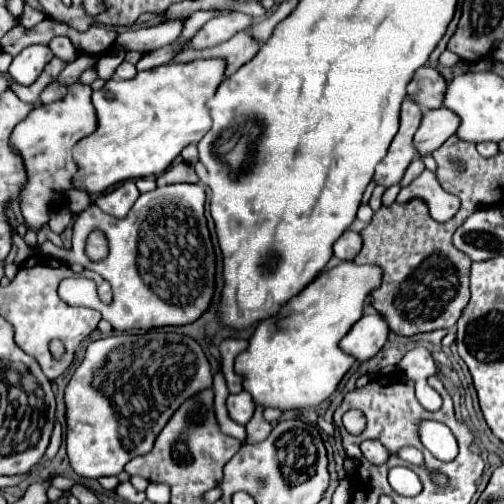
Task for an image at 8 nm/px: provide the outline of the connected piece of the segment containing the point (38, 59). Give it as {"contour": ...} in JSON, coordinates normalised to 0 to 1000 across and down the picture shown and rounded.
{"contour":[[[56,91],[52,99],[44,99],[28,123],[20,127],[16,143],[20,151],[40,163],[44,171],[60,171],[63,163],[71,163],[71,155],[83,147],[83,139],[91,135],[91,127],[107,115],[103,99],[91,91]]]}

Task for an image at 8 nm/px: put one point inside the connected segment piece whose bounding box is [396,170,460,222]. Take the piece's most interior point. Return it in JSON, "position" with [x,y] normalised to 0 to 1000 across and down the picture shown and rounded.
{"position":[877,407]}

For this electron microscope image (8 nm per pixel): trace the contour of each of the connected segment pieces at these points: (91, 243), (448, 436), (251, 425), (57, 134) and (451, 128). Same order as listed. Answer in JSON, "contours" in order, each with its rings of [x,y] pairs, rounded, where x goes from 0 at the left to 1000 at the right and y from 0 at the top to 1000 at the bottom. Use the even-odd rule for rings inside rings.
{"contours":[[[[183,456],[171,480],[171,500],[179,504],[179,516],[202,516],[214,504],[214,480],[206,472],[202,456]]],[[[833,833],[829,837],[829,865],[833,877],[869,909],[881,917],[893,917],[909,901],[909,881],[901,861],[889,853],[885,841],[865,833]]],[[[508,810],[500,833],[488,841],[488,877],[492,881],[512,881],[520,873],[532,869],[532,861],[540,857],[540,841],[532,841],[524,829],[520,829],[520,813],[524,810]]],[[[151,163],[135,171],[135,187],[123,198],[79,206],[60,218],[60,226],[28,254],[24,290],[48,313],[48,329],[56,341],[56,365],[44,377],[40,409],[48,437],[56,444],[56,484],[71,488],[71,456],[95,440],[99,409],[119,405],[119,377],[143,373],[135,361],[143,353],[147,325],[139,317],[139,294],[159,274],[183,266],[190,258],[190,226],[179,202],[183,175],[175,167]]],[[[889,214],[845,218],[833,242],[833,254],[821,266],[821,290],[833,313],[857,306],[885,274],[905,262],[913,234]]]]}

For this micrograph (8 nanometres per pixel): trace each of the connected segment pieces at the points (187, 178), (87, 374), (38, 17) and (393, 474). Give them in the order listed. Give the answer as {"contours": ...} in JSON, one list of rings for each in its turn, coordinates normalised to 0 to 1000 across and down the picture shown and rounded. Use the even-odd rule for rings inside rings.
{"contours":[[[[349,321],[310,353],[313,369],[349,365],[349,361],[393,361],[393,349],[389,349],[385,333],[373,321]]],[[[238,663],[183,679],[171,690],[171,706],[147,734],[131,774],[131,901],[143,933],[163,948],[234,944],[246,921],[266,905],[302,893],[306,873],[337,833],[337,825],[357,810],[361,798],[389,786],[393,774],[421,770],[417,722],[401,690],[373,667],[361,663]]],[[[48,16],[48,28],[40,32],[40,48],[48,52],[48,56],[63,56],[63,52],[71,52],[75,44],[83,44],[91,32],[83,28],[83,24],[75,24],[75,20],[63,20],[63,16]]],[[[782,925],[770,937],[770,954],[778,970],[798,984],[825,984],[837,972],[829,944],[813,940],[817,933],[806,925]]]]}

